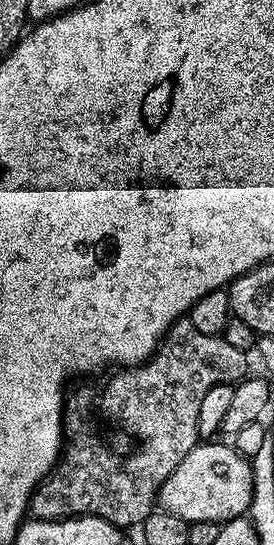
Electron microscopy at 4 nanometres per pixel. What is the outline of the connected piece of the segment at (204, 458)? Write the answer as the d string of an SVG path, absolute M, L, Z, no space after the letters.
M200 443L193 447L193 451L189 451L189 455L185 455L185 459L181 459L181 463L177 463L177 471L173 471L173 475L169 475L169 479L165 479L165 483L159 488L158 504L173 515L181 515L181 519L185 519L189 523L192 521L222 523L232 521L234 517L244 516L250 510L252 499L253 471L250 460L230 444L206 445L206 443Z

